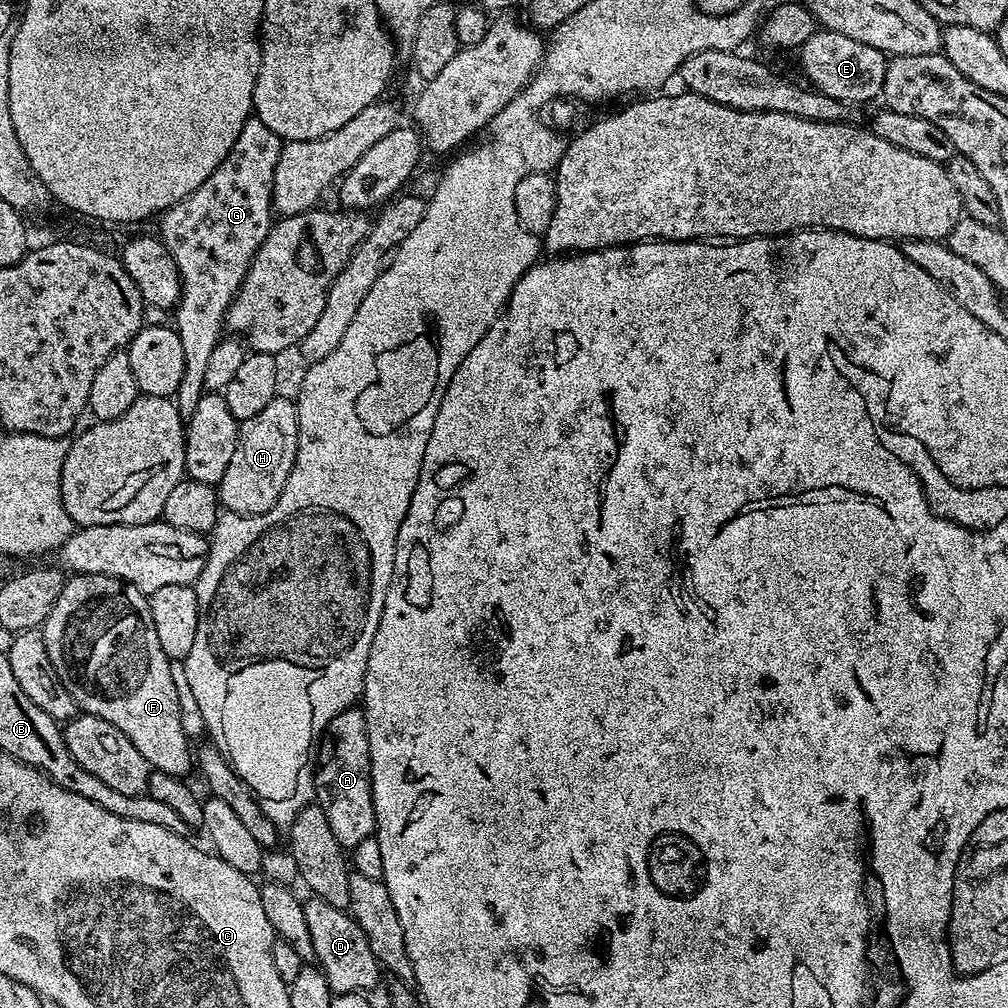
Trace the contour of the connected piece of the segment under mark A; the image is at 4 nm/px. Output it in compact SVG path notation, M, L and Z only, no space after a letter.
M353 706L338 714L324 727L322 740L325 744L319 745L318 763L314 768L314 800L325 812L334 838L344 850L350 850L358 846L362 838L370 838L376 831L370 778L370 742L363 711Z

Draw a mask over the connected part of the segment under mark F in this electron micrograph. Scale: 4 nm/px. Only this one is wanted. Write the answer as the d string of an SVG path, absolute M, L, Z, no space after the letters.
M73 575L65 579L62 594L58 594L58 602L54 602L50 614L44 619L42 631L52 668L87 715L118 726L118 730L134 742L138 754L146 758L149 769L181 778L193 771L194 752L191 747L188 749L188 736L180 717L180 692L172 677L174 664L158 642L145 593L113 576Z

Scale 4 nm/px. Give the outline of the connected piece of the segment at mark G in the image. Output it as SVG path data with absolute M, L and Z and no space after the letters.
M255 118L245 120L234 146L230 146L230 154L222 158L214 174L210 174L210 178L206 178L206 182L202 182L198 190L186 194L182 202L170 206L159 217L159 239L163 240L166 250L170 250L174 266L178 266L180 275L180 300L174 309L174 327L182 342L184 373L182 382L178 382L174 399L180 416L185 420L194 414L198 398L204 396L206 366L210 362L210 354L214 354L216 345L222 339L220 330L222 332L225 329L228 308L246 278L246 270L254 254L260 249L266 234L273 226L272 187L281 147L280 136L274 134L274 130L266 126L266 122Z

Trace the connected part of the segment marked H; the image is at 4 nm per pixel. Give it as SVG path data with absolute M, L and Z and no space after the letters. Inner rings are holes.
M284 394L277 395L275 400L266 402L261 412L254 418L243 421L240 425L240 437L234 450L234 458L230 458L230 466L226 466L226 474L222 474L218 485L218 500L227 511L239 516L257 516L266 514L270 506L278 502L282 490L286 486L286 478L290 478L290 470L296 461L298 450L298 414L295 403Z

